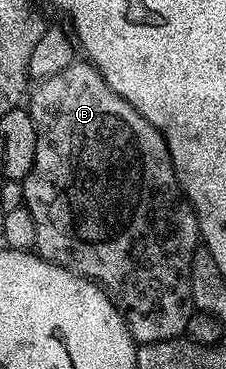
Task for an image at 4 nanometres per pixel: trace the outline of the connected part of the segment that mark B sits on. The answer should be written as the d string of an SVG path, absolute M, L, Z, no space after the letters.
M84 59L39 82L31 90L26 108L36 128L34 163L22 181L24 205L34 215L38 231L35 252L95 281L123 313L130 335L140 345L183 338L194 312L192 260L202 238L200 221L180 187L166 139Z

